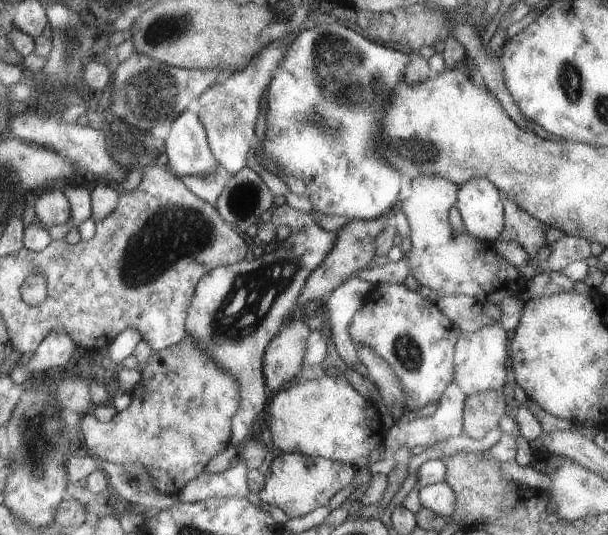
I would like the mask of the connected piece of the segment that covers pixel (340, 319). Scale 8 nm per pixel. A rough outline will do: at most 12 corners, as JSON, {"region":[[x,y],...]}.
{"region":[[352,275],[320,303],[330,339],[344,366],[358,361],[348,337],[352,315],[370,293]]}

